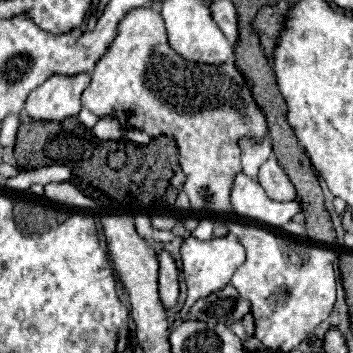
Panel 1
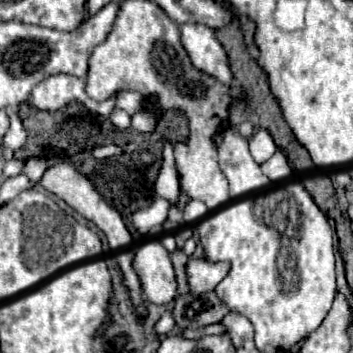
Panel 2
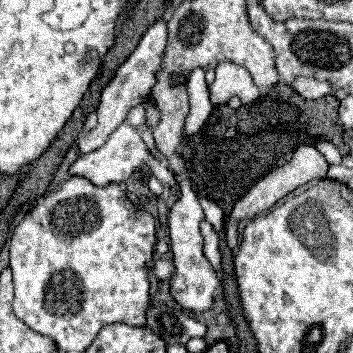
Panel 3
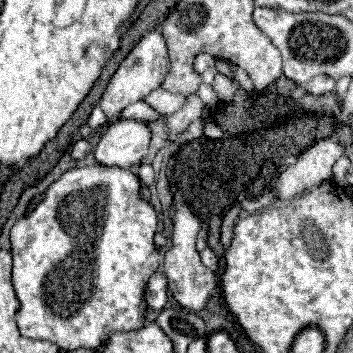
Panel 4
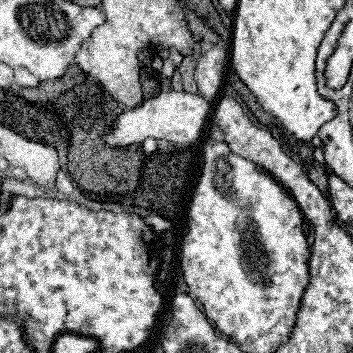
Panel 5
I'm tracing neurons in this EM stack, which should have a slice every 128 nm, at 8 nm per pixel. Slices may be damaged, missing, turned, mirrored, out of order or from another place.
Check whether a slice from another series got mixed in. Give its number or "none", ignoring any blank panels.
none

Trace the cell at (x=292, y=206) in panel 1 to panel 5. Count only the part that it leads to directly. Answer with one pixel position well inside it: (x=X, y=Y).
(x=178, y=117)

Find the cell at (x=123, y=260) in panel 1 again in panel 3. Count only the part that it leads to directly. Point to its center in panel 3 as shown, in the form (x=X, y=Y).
(x=308, y=164)

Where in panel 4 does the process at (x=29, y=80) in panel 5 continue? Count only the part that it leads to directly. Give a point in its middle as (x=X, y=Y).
(x=322, y=84)

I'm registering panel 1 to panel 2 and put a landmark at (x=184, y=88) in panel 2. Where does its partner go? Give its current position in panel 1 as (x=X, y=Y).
(x=177, y=85)

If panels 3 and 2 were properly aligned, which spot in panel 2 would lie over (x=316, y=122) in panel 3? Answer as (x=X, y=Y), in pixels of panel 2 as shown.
(x=40, y=134)

